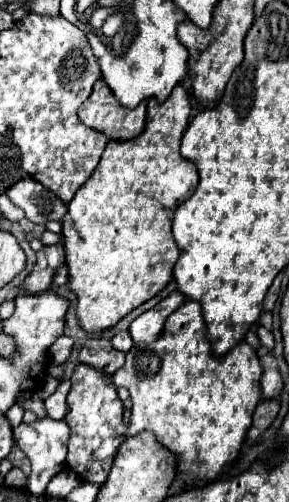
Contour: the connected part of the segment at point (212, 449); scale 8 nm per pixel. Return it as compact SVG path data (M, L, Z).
M186 300L174 312L174 316L166 320L164 332L156 342L136 344L126 354L126 364L112 376L112 384L126 386L134 402L128 434L132 436L144 430L152 432L156 440L162 442L162 446L176 456L178 478L186 486L194 486L196 482L216 480L224 468L230 468L236 462L246 432L252 424L252 412L262 398L260 376L262 366L258 362L258 356L246 342L236 344L226 356L220 358L210 352L200 304L194 300Z

